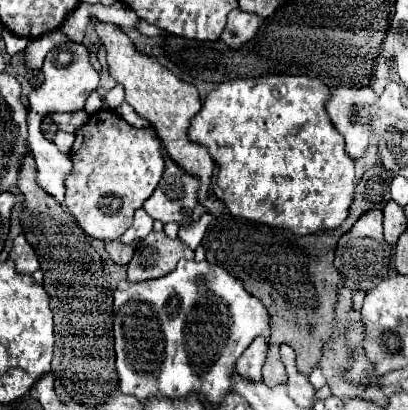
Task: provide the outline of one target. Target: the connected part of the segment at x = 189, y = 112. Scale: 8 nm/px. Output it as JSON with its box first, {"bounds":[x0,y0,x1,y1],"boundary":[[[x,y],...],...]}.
{"bounds":[93,19,225,217],"boundary":[[[93,19],[93,23],[95,23],[99,39],[103,41],[103,45],[107,49],[107,71],[109,71],[109,75],[119,85],[123,85],[123,89],[125,89],[125,101],[135,109],[137,115],[141,115],[143,119],[147,119],[157,129],[157,135],[159,135],[159,139],[163,143],[165,151],[169,153],[169,159],[173,159],[185,173],[189,173],[195,179],[199,179],[199,203],[205,205],[207,213],[211,213],[211,215],[217,217],[223,211],[225,205],[219,199],[211,199],[209,197],[211,175],[213,175],[215,163],[213,163],[211,155],[205,151],[205,147],[189,141],[189,137],[187,137],[189,121],[201,109],[197,87],[181,81],[179,77],[175,77],[169,69],[165,69],[153,57],[139,53],[133,47],[131,39],[117,25],[101,23],[97,19]]]}

